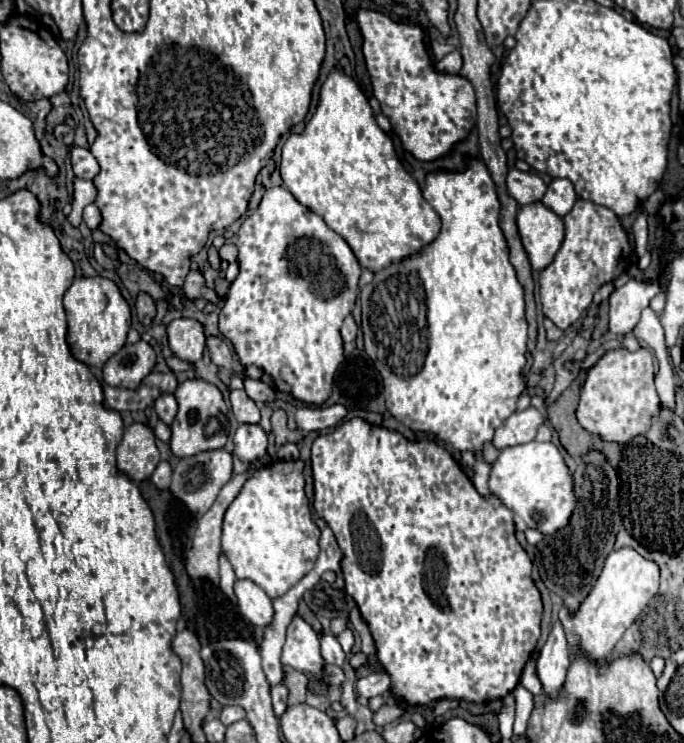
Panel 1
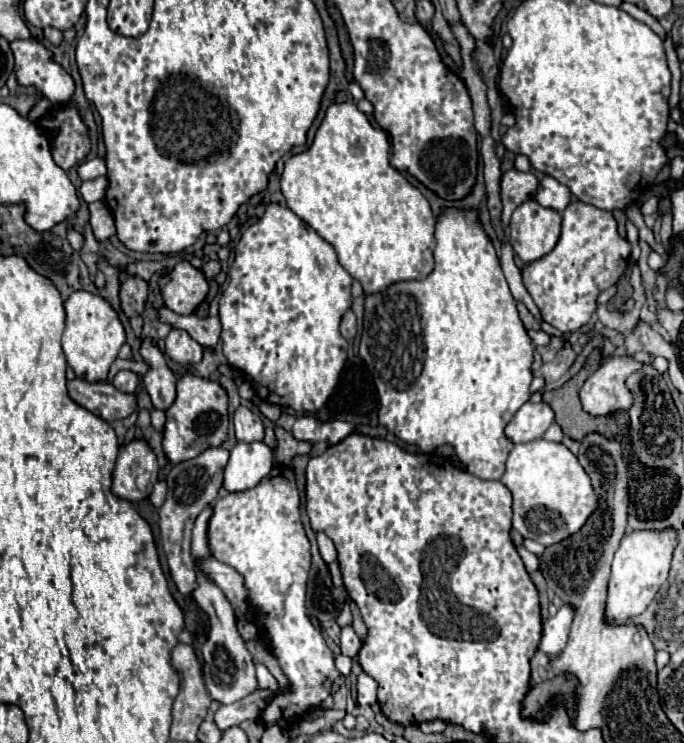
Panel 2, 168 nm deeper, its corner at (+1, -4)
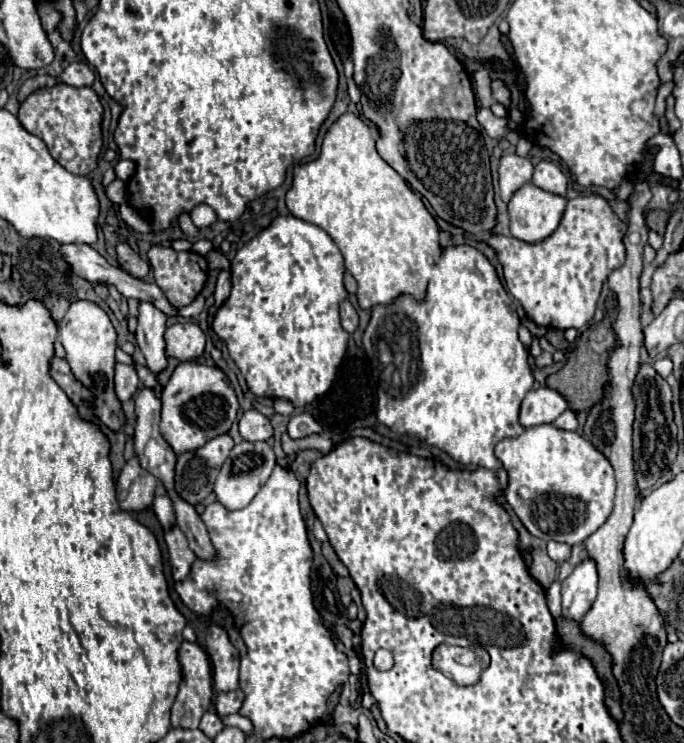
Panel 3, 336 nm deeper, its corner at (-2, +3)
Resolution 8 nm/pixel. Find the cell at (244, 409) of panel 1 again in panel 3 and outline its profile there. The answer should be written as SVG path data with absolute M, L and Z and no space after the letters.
M249 408L239 420L239 434L249 442L269 440L273 436L273 428L267 416L263 416L257 408Z

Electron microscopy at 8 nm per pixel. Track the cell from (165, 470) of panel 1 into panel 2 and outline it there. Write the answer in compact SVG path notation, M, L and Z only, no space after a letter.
M158 481L150 493L150 501L154 507L160 507L164 503L164 497L166 497L166 483L164 481Z

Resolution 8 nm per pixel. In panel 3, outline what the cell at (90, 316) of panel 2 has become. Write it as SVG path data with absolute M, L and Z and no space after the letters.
M77 300L69 306L67 314L59 324L59 340L67 352L67 362L87 388L95 392L93 396L93 410L113 430L119 430L125 422L121 402L113 390L113 368L115 368L115 350L117 350L117 332L107 316L107 312L91 300Z

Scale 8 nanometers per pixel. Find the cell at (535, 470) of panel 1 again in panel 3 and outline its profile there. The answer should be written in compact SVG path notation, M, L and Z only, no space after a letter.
M541 424L537 428L527 428L517 438L505 438L495 446L495 456L501 460L503 468L509 474L509 488L505 490L505 498L509 506L515 510L523 526L541 540L557 540L565 544L579 544L589 534L593 534L613 510L615 496L615 476L609 460L593 448L589 440L579 436L577 432L559 430L551 424Z

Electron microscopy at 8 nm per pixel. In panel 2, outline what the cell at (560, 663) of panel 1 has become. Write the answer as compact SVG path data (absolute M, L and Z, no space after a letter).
M564 603L554 617L546 619L544 631L542 631L542 641L540 641L540 651L548 653L552 657L558 655L566 647L572 619L574 619L574 607L570 603Z

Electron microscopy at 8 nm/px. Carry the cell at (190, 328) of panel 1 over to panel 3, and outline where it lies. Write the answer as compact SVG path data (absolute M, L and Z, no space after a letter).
M175 322L165 332L167 356L177 360L193 360L199 358L205 350L205 334L197 324L191 322Z

